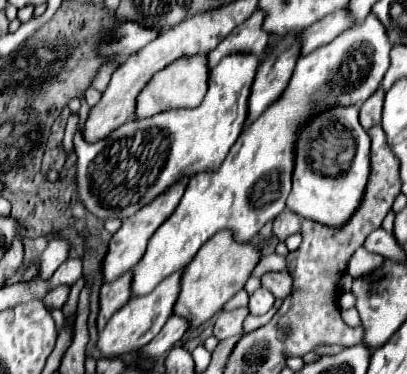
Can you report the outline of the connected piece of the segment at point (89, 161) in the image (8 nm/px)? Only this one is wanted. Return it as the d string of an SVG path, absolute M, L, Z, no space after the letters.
M232 53L224 57L210 73L210 87L196 109L172 109L158 113L148 119L128 121L116 131L112 131L106 139L96 143L86 143L82 139L79 128L74 135L74 151L78 155L78 193L88 211L92 211L100 219L128 219L140 207L148 205L154 197L164 193L172 183L182 179L184 175L194 177L200 171L218 169L230 147L238 139L244 121L248 117L248 95L258 69L260 57L246 53Z

